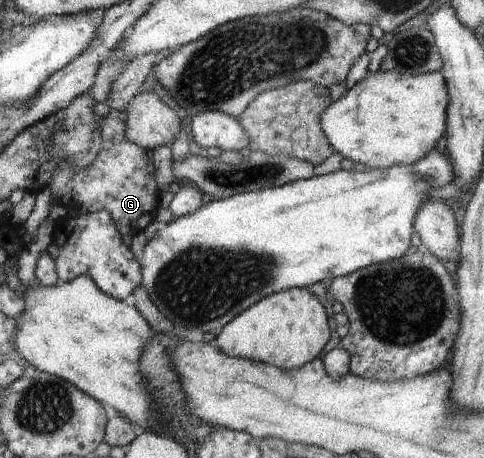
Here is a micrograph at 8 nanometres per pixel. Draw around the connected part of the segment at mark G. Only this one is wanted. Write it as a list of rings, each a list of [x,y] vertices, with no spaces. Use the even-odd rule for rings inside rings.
[[[115,110],[107,117],[100,118],[99,132],[102,145],[95,161],[79,171],[69,163],[58,165],[58,170],[48,185],[55,193],[55,197],[63,195],[65,191],[65,195],[69,195],[73,202],[81,205],[83,212],[92,214],[107,211],[121,237],[137,235],[155,220],[160,207],[161,192],[155,181],[154,150],[127,141],[125,121],[127,121],[125,112]]]

